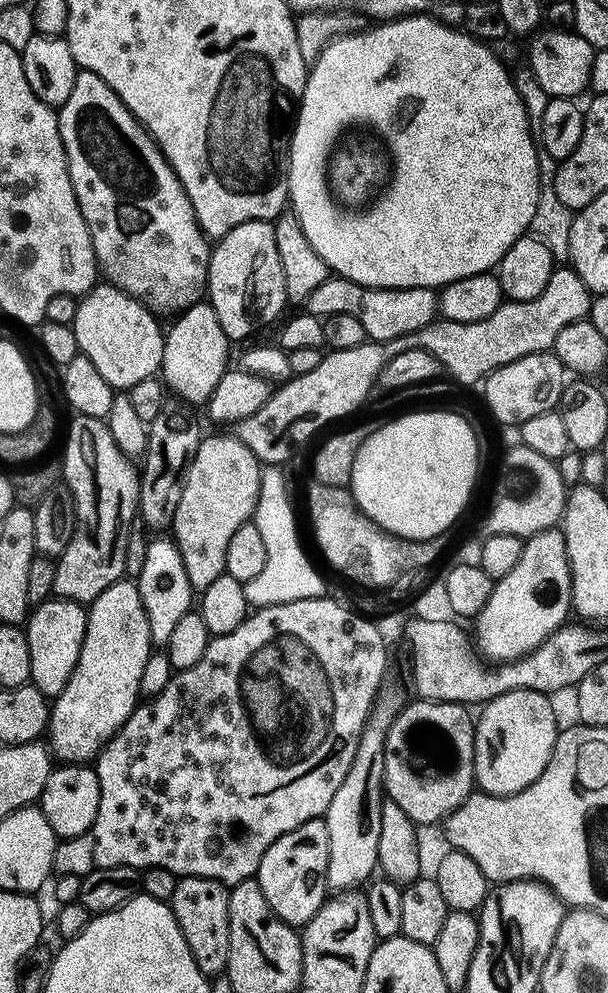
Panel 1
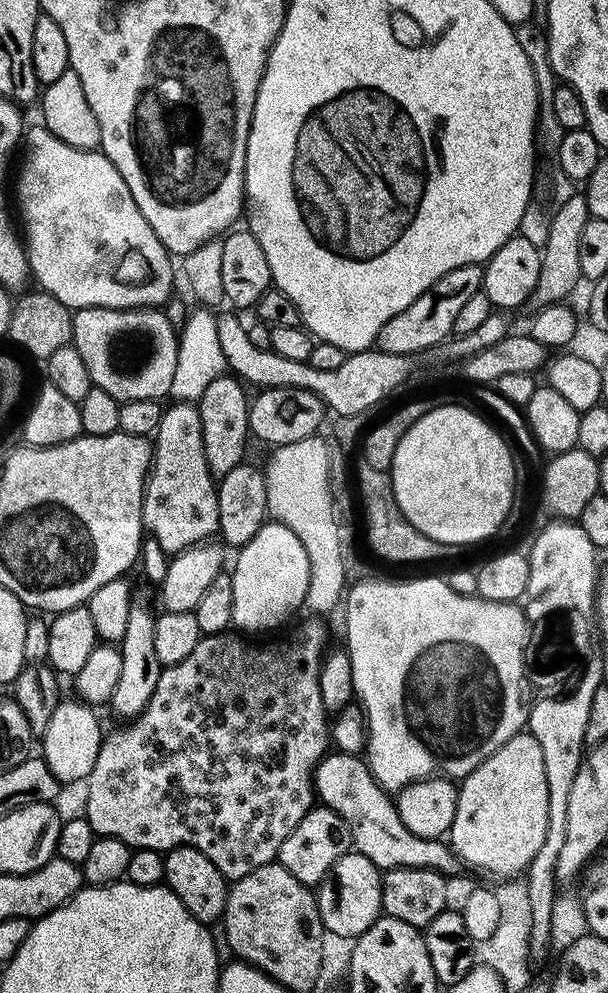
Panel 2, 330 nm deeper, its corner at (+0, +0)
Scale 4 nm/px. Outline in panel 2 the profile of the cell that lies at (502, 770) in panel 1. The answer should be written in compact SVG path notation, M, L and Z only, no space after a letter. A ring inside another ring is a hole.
M522 730L510 738L490 758L463 777L456 798L456 813L450 833L452 851L465 865L473 864L492 876L516 878L531 865L545 841L547 826L547 786L542 749L528 730Z

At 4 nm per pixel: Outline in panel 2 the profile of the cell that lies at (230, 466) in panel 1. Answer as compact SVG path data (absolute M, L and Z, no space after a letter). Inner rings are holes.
M232 374L214 378L202 390L198 401L202 418L202 446L206 450L206 466L210 466L213 477L219 478L230 474L234 466L245 463L244 451L248 448L248 440L250 441L249 403L249 389Z

